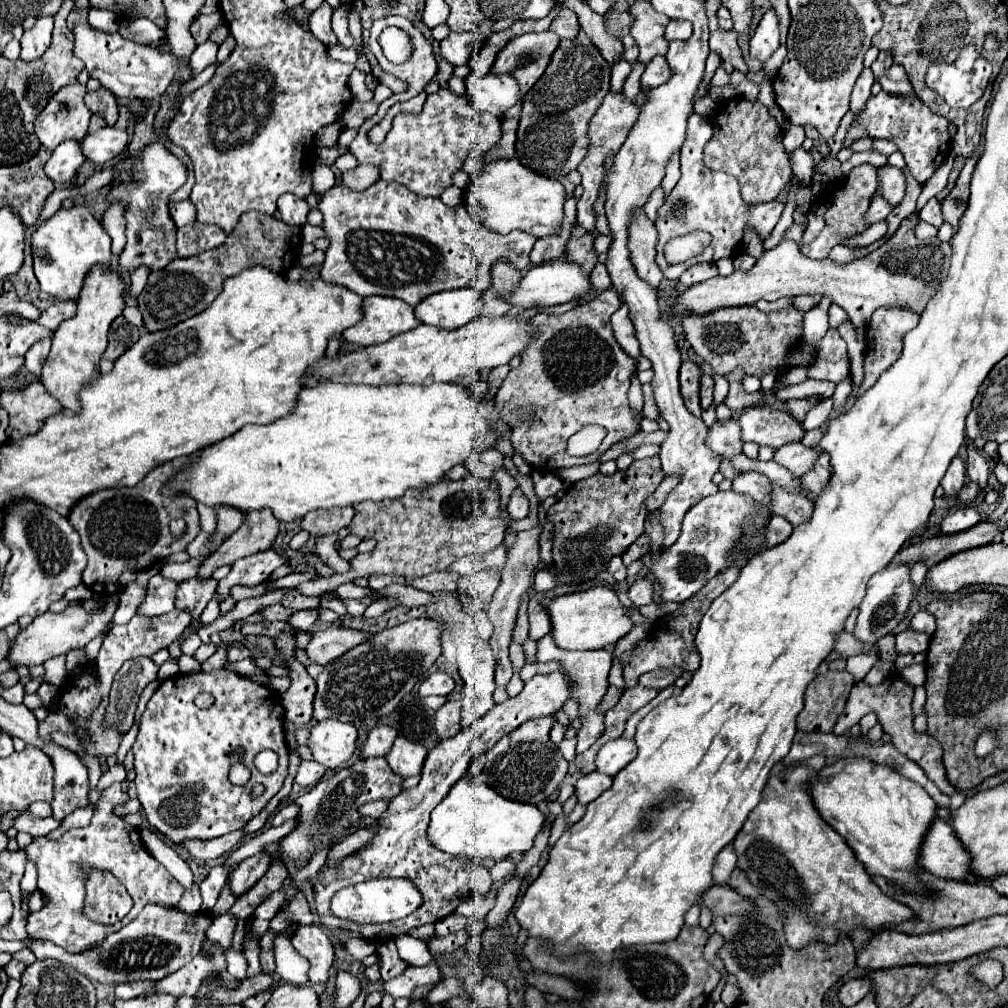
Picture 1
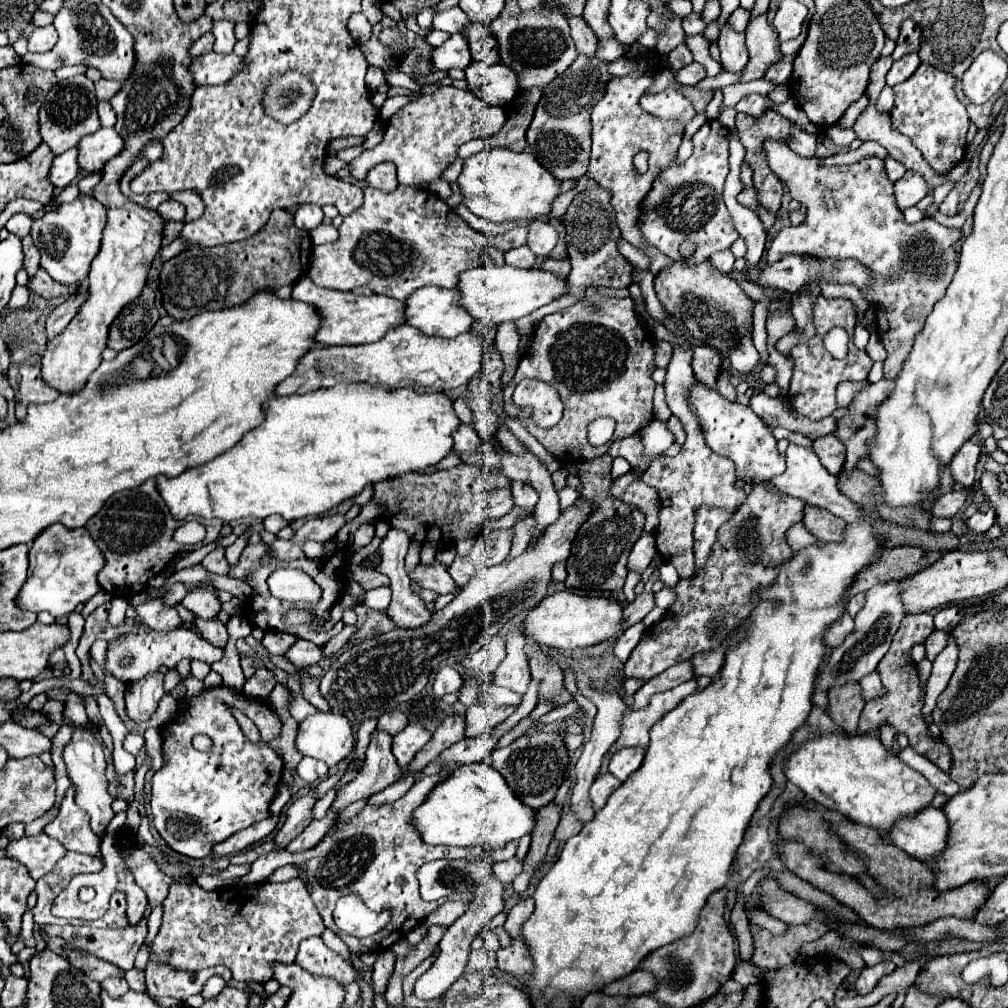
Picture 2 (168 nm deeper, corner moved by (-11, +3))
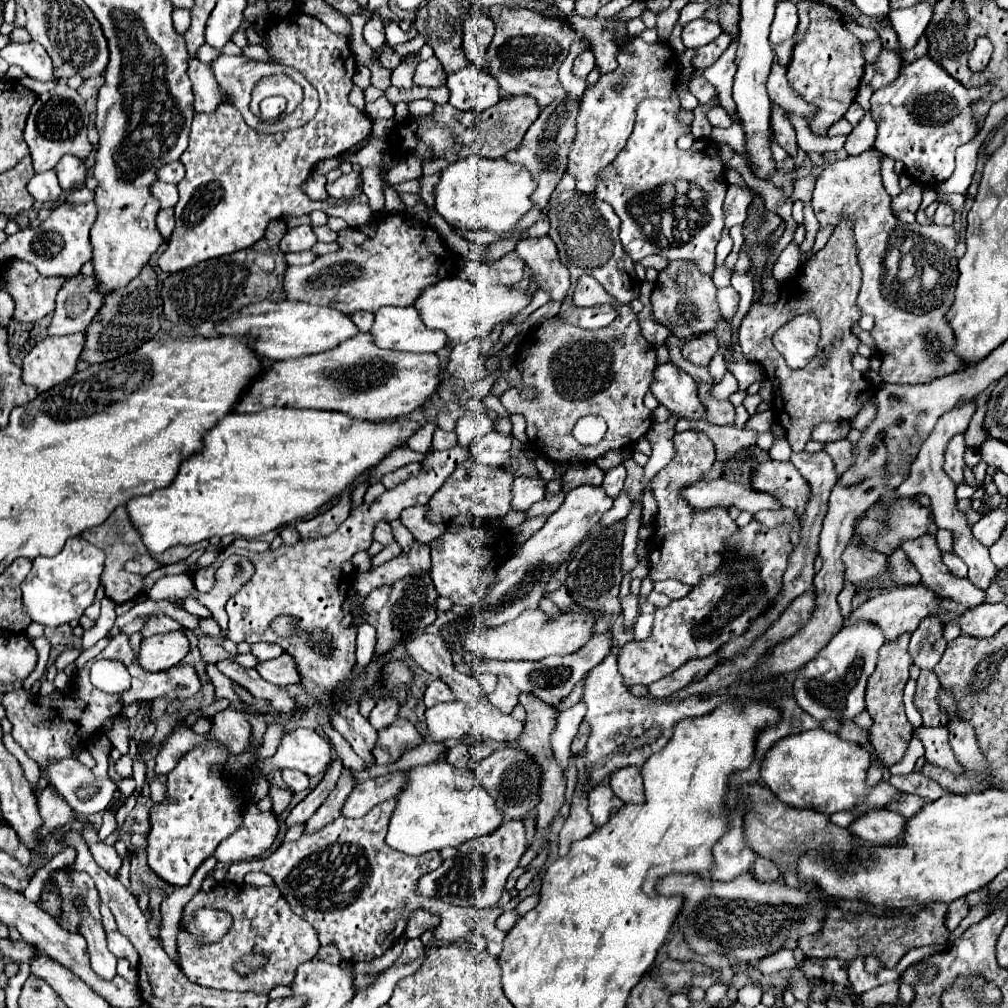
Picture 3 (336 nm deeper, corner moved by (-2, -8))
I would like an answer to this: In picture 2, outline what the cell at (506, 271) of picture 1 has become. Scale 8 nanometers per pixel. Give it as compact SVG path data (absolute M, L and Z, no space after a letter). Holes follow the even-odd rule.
M520 246L520 248L512 248L506 252L506 264L516 266L516 268L534 268L536 256L532 254L532 250L528 246Z

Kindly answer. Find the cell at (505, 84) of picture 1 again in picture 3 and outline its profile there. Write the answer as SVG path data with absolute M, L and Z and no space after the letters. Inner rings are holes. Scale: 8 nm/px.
M467 65L447 77L445 87L449 89L449 105L459 111L483 111L501 99L497 81L475 65Z

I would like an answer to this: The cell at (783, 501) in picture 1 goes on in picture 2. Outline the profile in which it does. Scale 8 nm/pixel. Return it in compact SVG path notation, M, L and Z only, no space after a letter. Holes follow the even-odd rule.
M806 504L804 506L804 518L802 524L818 538L824 542L840 542L842 540L842 532L846 522L834 514L830 514L828 510L820 510L816 506Z

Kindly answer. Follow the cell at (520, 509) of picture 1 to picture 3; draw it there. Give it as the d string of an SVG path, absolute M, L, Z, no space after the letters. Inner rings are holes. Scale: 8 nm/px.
M517 477L513 483L513 509L527 511L535 501L545 497L545 481L541 477Z

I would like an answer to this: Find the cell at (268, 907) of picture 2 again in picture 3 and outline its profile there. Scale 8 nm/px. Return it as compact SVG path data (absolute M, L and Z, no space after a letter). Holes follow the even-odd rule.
M217 883L211 891L199 891L185 907L183 919L189 917L197 907L215 905L215 909L227 909L233 915L231 931L213 947L199 947L199 943L185 931L179 931L179 967L181 971L197 985L219 989L219 991L253 991L253 993L269 993L277 985L291 985L297 973L297 967L317 955L319 941L317 933L307 921L295 917L287 901L283 901L279 889L271 887L249 887L235 883ZM243 953L267 953L269 965L263 973L255 973L255 977L235 977L231 973L231 965L239 961Z

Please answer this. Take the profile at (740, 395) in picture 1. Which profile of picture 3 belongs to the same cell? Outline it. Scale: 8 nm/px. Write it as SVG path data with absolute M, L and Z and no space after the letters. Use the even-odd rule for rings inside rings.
M729 285L723 289L717 289L717 301L719 301L719 309L721 315L725 317L725 321L731 321L735 317L735 309L739 303L739 293Z

